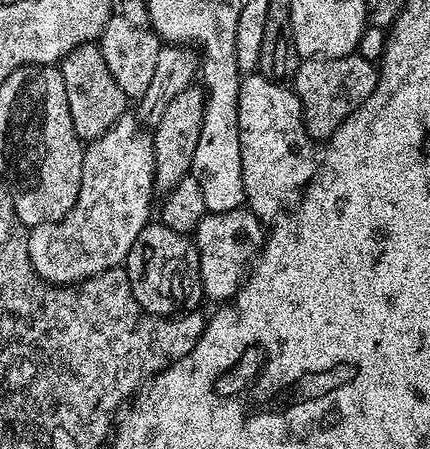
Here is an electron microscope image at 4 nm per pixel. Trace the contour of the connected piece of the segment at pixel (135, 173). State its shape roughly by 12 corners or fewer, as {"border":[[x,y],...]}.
{"border":[[126,113],[85,147],[67,217],[29,231],[33,272],[124,264],[154,210],[153,136]]}

